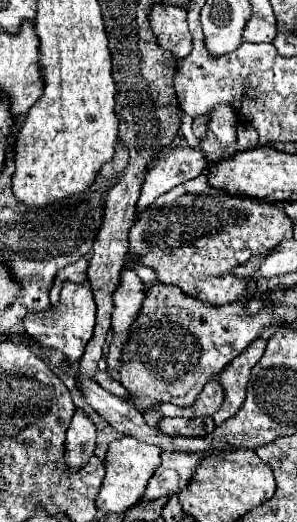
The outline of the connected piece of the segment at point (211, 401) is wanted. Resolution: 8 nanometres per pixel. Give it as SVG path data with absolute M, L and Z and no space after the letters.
M212 377L190 407L176 407L172 403L156 403L156 411L160 411L164 417L194 419L194 417L202 417L202 415L214 415L222 403L224 403L224 389L222 389L218 377Z

